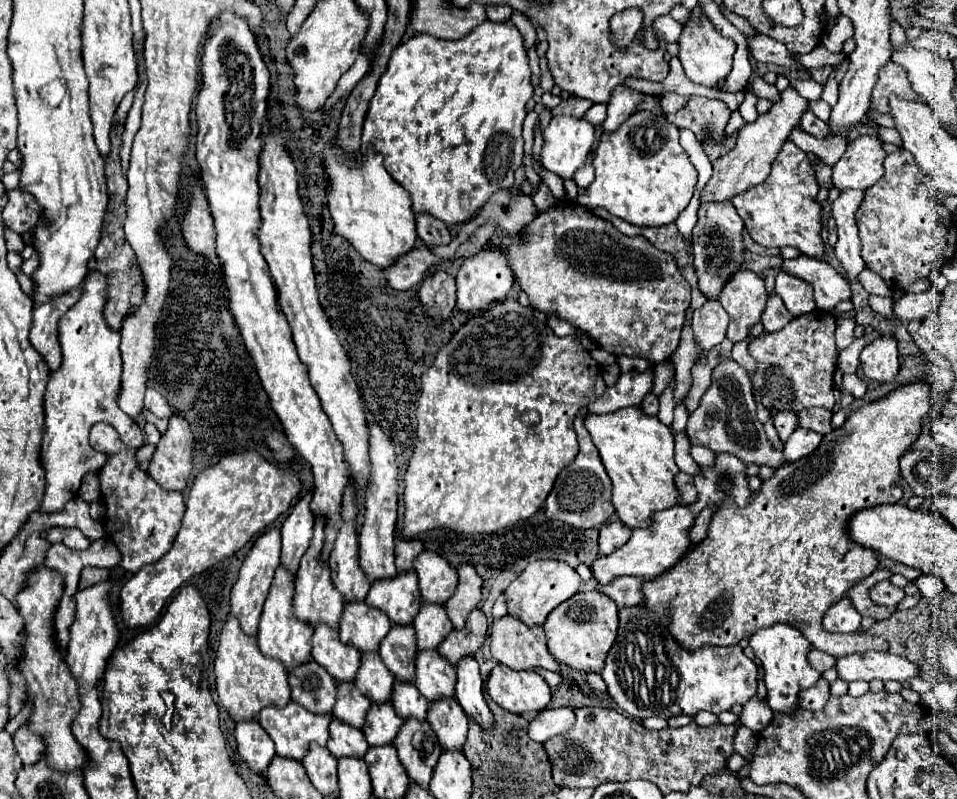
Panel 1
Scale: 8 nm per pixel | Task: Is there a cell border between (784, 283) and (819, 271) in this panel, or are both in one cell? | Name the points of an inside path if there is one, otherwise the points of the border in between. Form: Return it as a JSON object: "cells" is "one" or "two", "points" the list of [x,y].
{"cells":"two","points":[[781,270],[801,280],[805,280],[805,282],[809,282],[814,288],[816,309]]}

